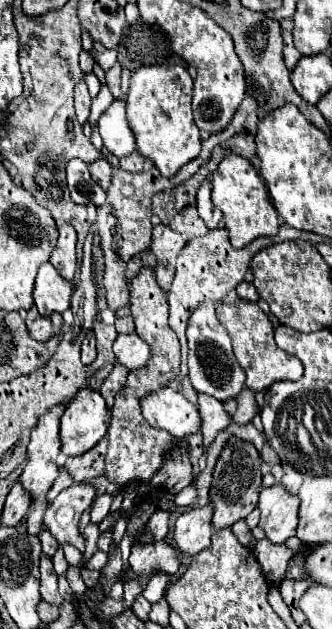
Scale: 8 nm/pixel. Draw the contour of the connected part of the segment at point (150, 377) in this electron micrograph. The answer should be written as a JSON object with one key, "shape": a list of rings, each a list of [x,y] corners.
{"shape":[[[141,268],[139,274],[133,280],[129,280],[129,306],[131,306],[131,316],[135,320],[137,334],[151,346],[153,356],[145,368],[129,372],[127,382],[115,396],[115,406],[111,410],[113,420],[109,428],[111,432],[109,432],[109,450],[105,458],[105,474],[111,482],[119,486],[125,486],[133,478],[149,480],[153,472],[161,468],[161,460],[169,448],[171,434],[151,428],[151,424],[141,414],[139,402],[151,390],[159,390],[161,386],[167,386],[167,382],[179,374],[179,364],[181,364],[179,340],[167,322],[169,318],[167,316],[167,294],[155,282],[155,274],[151,268]]]}

